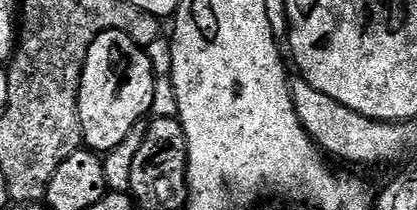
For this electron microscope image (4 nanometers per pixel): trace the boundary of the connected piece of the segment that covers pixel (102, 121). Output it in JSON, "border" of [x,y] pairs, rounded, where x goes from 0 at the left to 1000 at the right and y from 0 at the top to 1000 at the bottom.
{"border":[[[283,143],[247,152],[209,248],[189,419],[189,571],[201,690],[225,724],[273,714],[295,667],[295,648],[305,648],[305,629],[314,629],[314,610],[324,610],[324,590],[360,538],[372,419],[374,362],[367,352],[365,295],[355,276],[350,224],[333,214],[312,162]]]}

